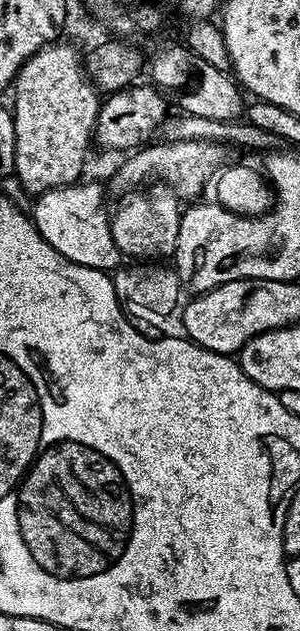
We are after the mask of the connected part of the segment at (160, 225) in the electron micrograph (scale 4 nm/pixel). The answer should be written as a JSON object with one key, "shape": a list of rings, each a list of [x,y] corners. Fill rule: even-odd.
{"shape":[[[164,185],[154,186],[156,187],[149,189],[148,192],[132,193],[135,195],[129,197],[112,215],[113,240],[121,254],[128,259],[139,262],[157,262],[172,257],[176,250],[177,232],[180,231],[182,218],[180,199],[176,197],[173,190]]]}

